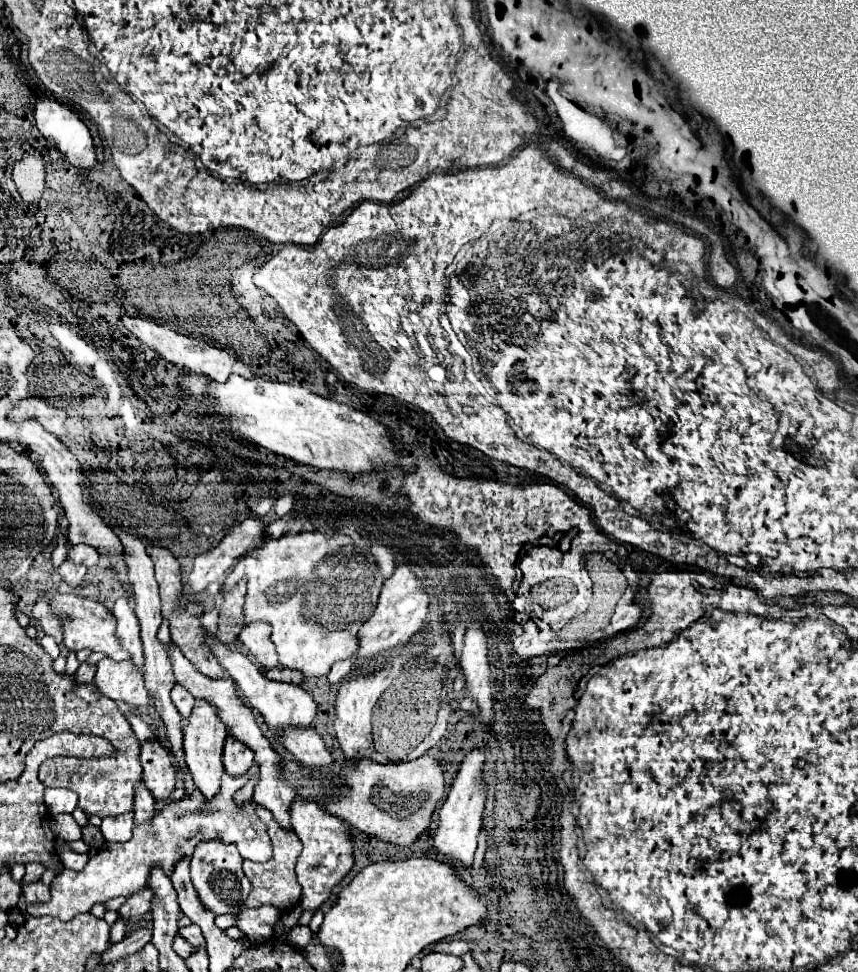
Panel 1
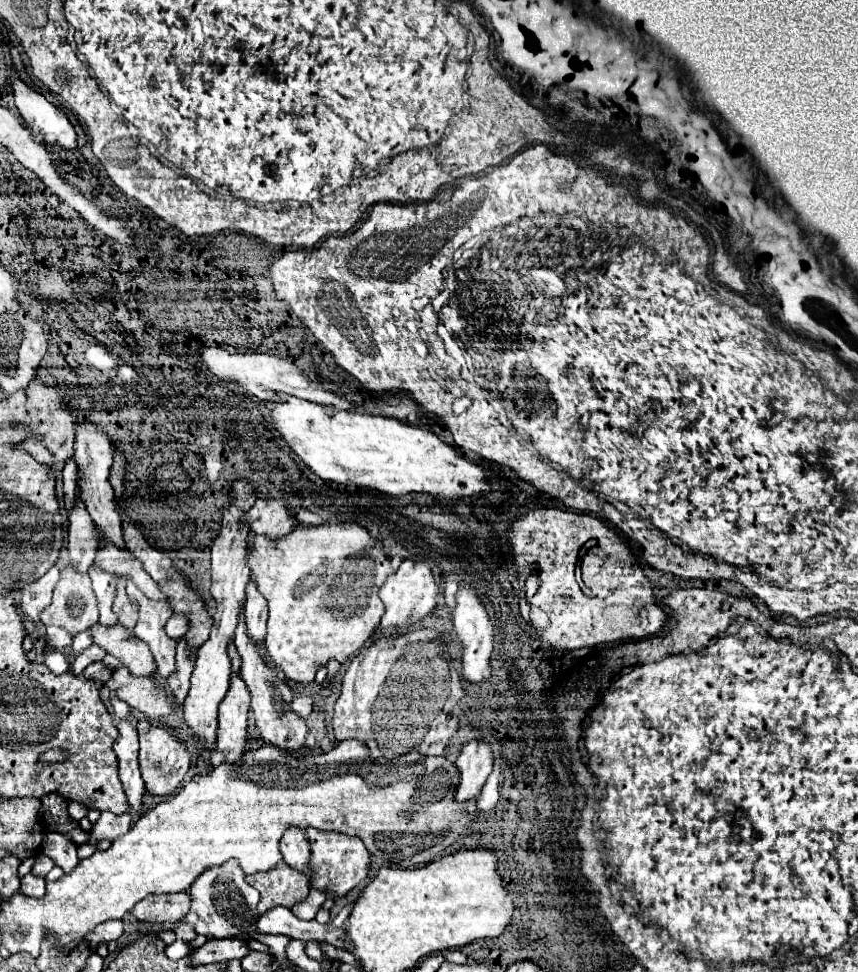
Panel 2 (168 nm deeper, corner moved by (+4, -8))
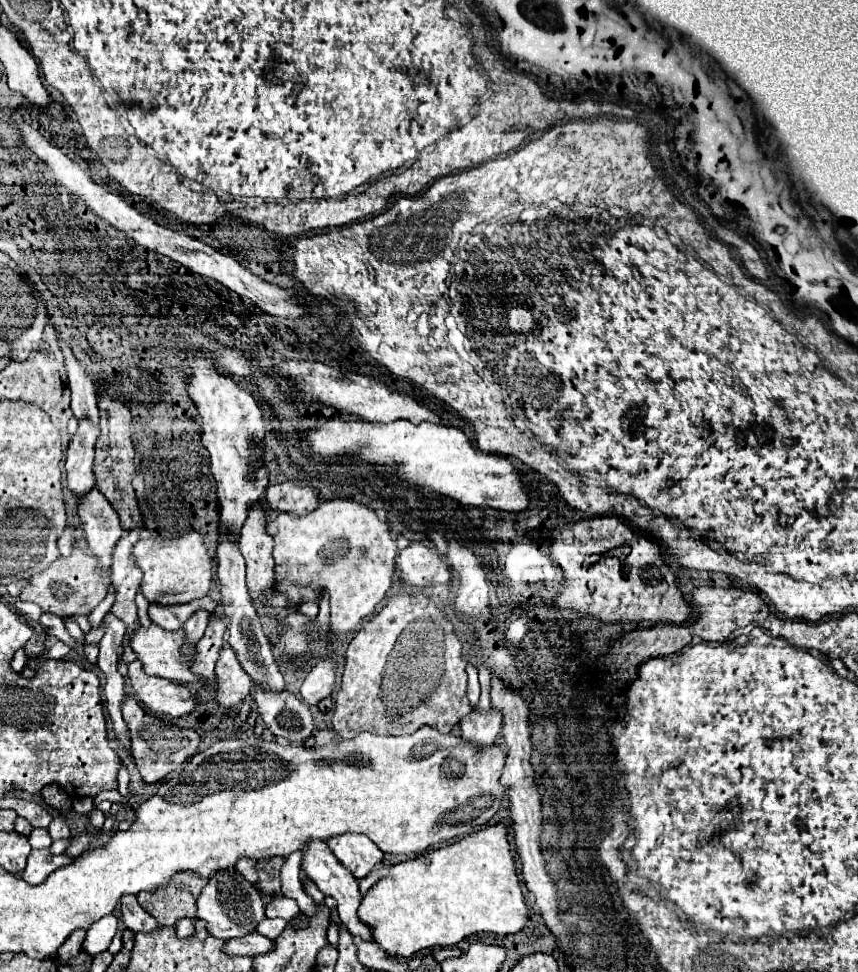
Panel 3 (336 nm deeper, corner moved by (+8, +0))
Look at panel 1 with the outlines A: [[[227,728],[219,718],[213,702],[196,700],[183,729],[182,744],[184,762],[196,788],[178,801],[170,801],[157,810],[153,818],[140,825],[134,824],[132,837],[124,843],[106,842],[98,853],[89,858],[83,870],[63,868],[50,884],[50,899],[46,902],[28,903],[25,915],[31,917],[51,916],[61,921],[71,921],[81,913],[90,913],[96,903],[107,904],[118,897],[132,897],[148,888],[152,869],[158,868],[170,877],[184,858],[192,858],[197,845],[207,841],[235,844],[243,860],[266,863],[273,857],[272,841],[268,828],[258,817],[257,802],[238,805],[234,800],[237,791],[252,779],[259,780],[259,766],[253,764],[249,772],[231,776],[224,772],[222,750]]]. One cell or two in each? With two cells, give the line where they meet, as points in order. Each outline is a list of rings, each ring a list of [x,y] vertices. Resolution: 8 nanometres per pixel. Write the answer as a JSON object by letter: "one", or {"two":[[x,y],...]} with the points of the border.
{"A":{"two":[[223,771],[219,788],[213,796],[207,797],[196,788]]}}

